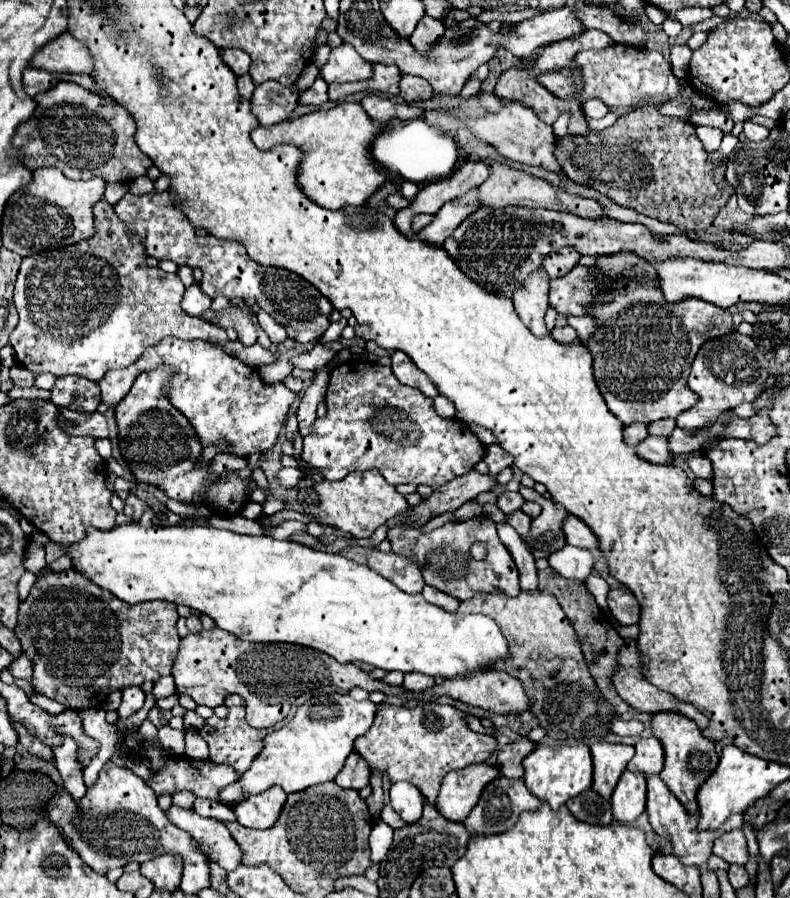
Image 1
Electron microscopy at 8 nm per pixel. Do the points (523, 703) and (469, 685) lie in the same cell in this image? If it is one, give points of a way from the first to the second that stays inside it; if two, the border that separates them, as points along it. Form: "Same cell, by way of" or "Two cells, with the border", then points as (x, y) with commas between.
Same cell, by way of (496, 689)

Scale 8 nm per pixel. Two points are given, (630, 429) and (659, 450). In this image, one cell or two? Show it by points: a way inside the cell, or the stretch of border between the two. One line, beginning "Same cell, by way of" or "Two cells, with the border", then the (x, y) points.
Two cells, with the border (635, 447), (637, 446), (637, 444), (640, 444), (641, 440), (644, 440), (648, 435)

